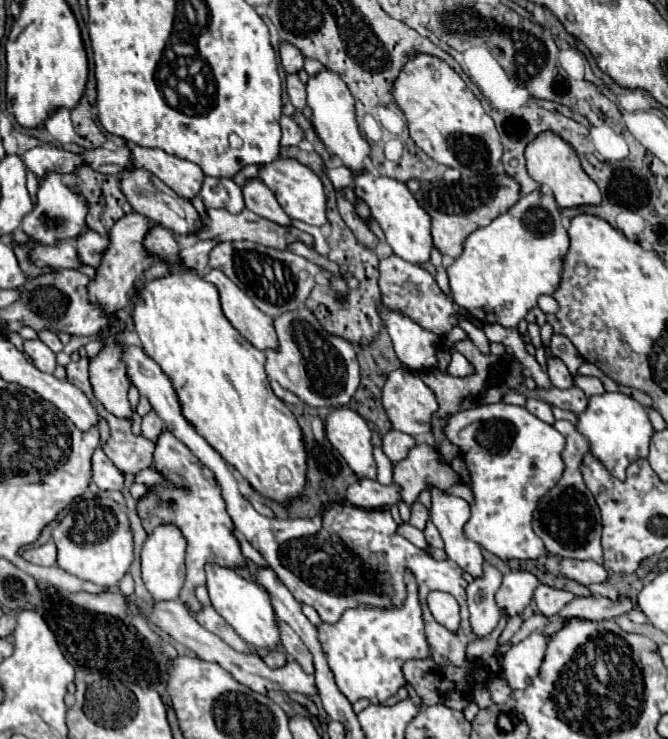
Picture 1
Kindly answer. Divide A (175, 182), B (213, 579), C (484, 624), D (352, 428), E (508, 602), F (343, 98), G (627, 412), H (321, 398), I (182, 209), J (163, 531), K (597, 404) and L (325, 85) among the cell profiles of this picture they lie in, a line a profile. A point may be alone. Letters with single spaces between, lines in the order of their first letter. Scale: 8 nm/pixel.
A
B
C
D
E
F L
G K
H
I
J

